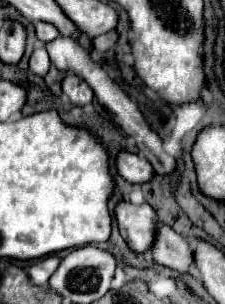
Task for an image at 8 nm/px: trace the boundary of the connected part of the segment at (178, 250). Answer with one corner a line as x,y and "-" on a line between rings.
167,224
159,226
159,234
157,234
157,240
155,240
155,246
151,248
151,256
157,264
173,268
181,276
191,274
193,248
183,236
179,236

